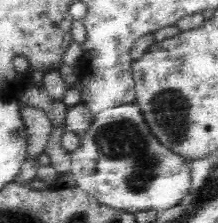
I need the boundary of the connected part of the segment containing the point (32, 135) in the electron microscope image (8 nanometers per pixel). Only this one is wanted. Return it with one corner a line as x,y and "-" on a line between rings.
23,110
22,120
27,127
28,160
35,161
45,153
53,126
47,114
41,110

